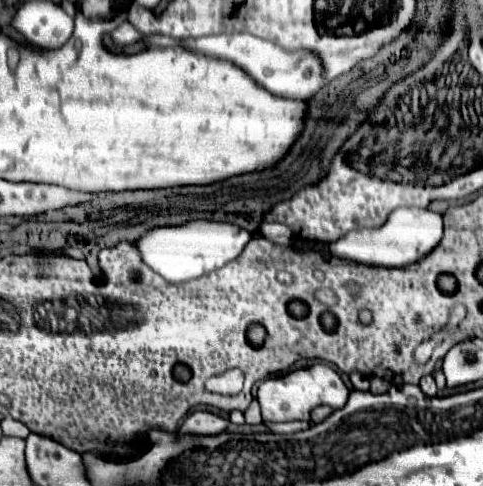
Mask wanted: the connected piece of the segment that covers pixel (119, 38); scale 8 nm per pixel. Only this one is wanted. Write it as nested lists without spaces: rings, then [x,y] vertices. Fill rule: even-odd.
[[[129,23],[121,25],[119,29],[115,29],[115,31],[111,33],[113,43],[115,43],[115,45],[121,45],[121,47],[131,45],[131,43],[137,43],[141,37],[143,37],[143,35],[141,35],[137,29],[133,29],[133,25],[129,25]]]

